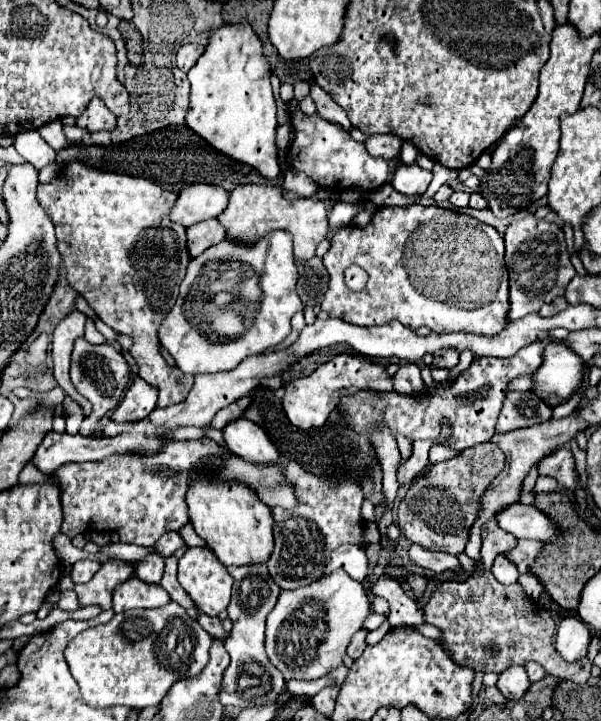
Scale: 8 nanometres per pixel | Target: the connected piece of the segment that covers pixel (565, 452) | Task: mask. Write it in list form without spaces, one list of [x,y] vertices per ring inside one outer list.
[[[561,447],[561,449],[553,451],[551,455],[547,455],[545,459],[541,459],[541,463],[537,465],[537,471],[539,471],[539,475],[555,477],[561,487],[565,487],[575,494],[577,489],[575,459],[573,459],[573,453],[569,449]]]

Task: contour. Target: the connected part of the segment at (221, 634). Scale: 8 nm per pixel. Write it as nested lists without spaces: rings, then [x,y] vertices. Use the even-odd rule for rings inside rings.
[[[199,613],[199,625],[201,625],[211,637],[215,637],[215,639],[225,641],[225,637],[229,635],[227,631],[223,631],[219,617],[209,617],[209,615],[205,615],[205,613]]]

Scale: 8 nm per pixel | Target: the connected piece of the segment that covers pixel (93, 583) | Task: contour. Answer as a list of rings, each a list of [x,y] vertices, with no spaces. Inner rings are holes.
[[[107,561],[95,573],[95,577],[85,585],[75,585],[75,593],[79,599],[79,607],[99,605],[101,609],[111,607],[111,593],[113,589],[133,577],[133,567],[125,561]]]

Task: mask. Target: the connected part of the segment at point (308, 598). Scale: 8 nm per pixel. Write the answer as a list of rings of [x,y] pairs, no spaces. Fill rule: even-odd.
[[[335,571],[319,581],[313,581],[307,587],[295,589],[295,591],[283,591],[273,607],[273,611],[267,617],[267,639],[265,639],[265,649],[269,655],[269,661],[283,673],[285,681],[289,679],[319,679],[339,667],[343,663],[343,655],[347,651],[347,645],[357,633],[369,615],[369,595],[363,583],[353,581],[345,571]]]

